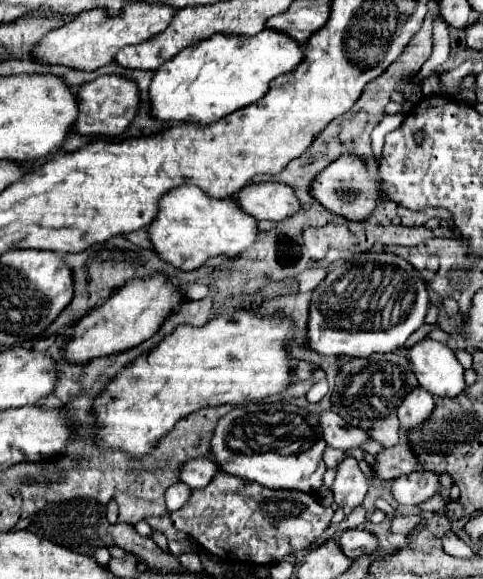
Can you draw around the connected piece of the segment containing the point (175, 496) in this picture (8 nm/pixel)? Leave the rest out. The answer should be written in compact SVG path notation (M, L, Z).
M183 482L173 484L173 486L167 490L167 494L165 494L167 508L173 512L173 510L177 510L177 508L185 506L185 502L187 502L187 498L189 498L189 494L191 494L191 492L193 492L193 490L191 490L187 484L183 484Z

